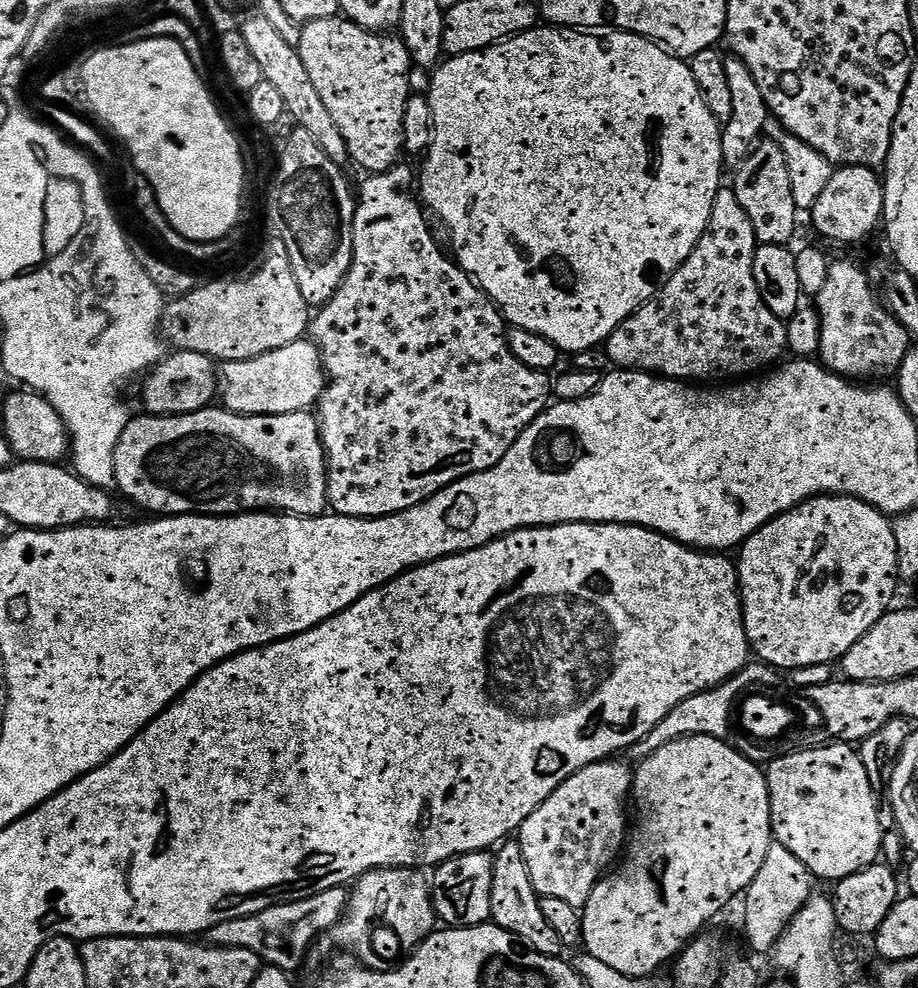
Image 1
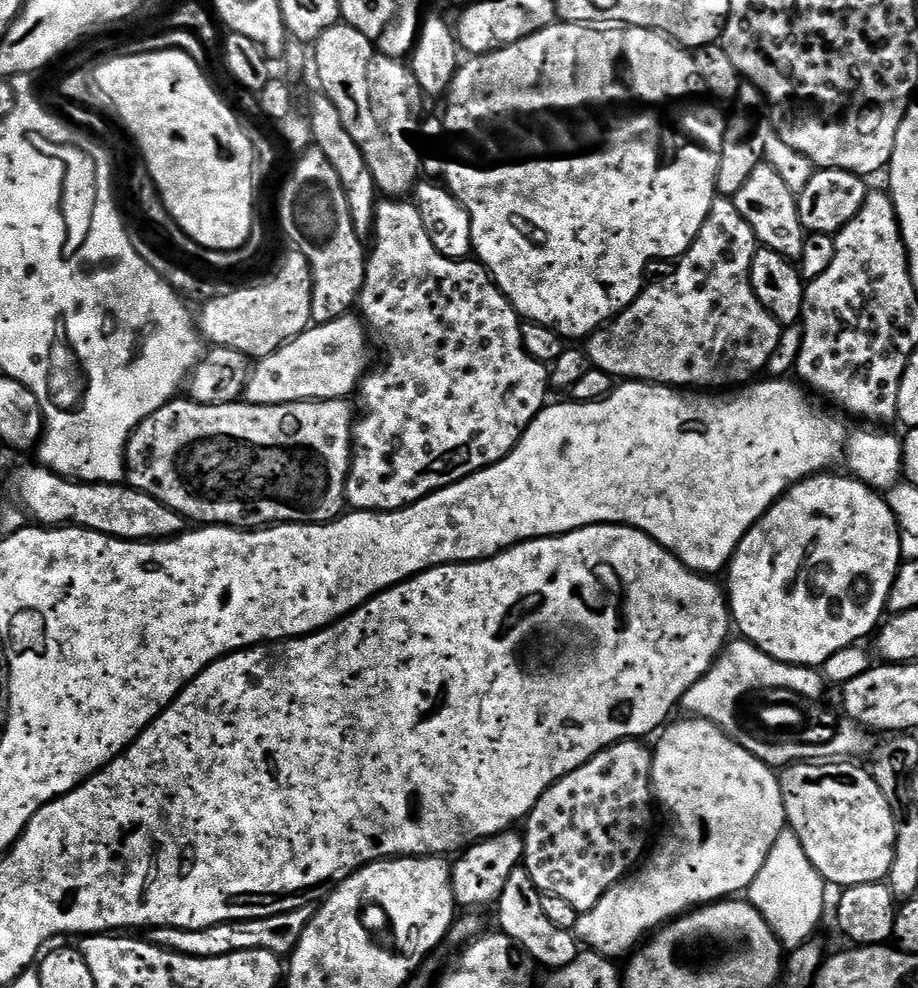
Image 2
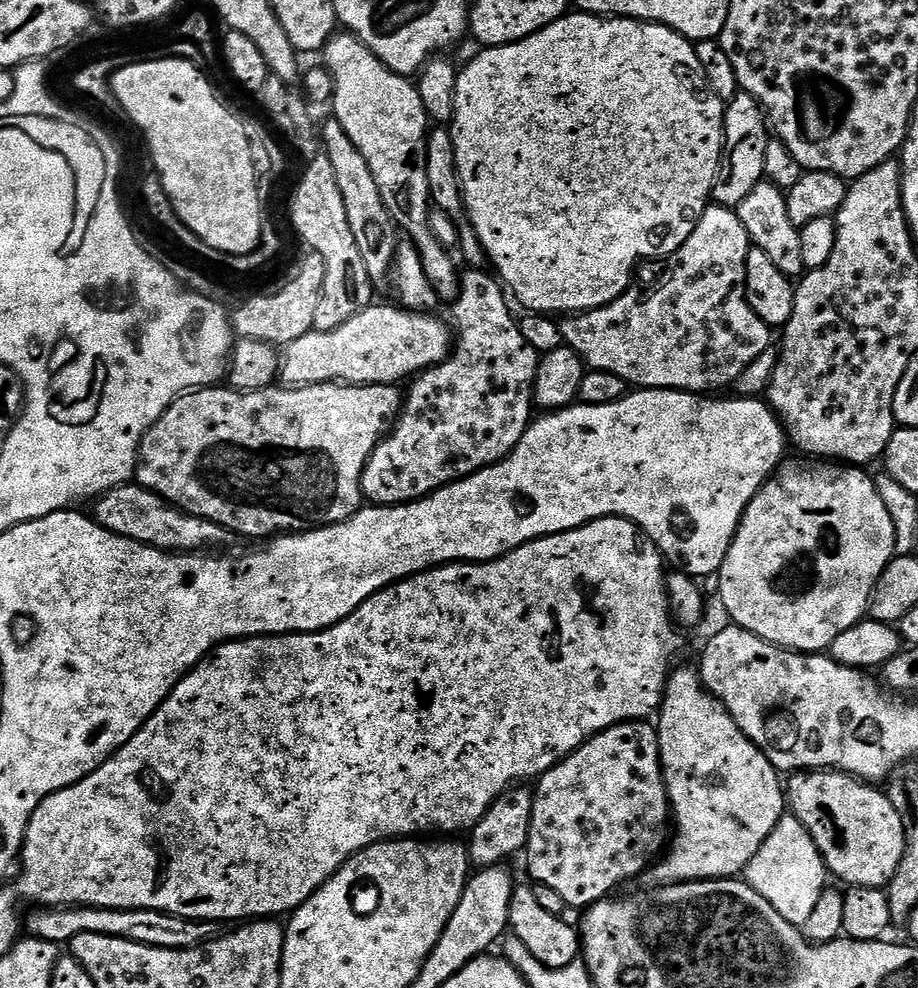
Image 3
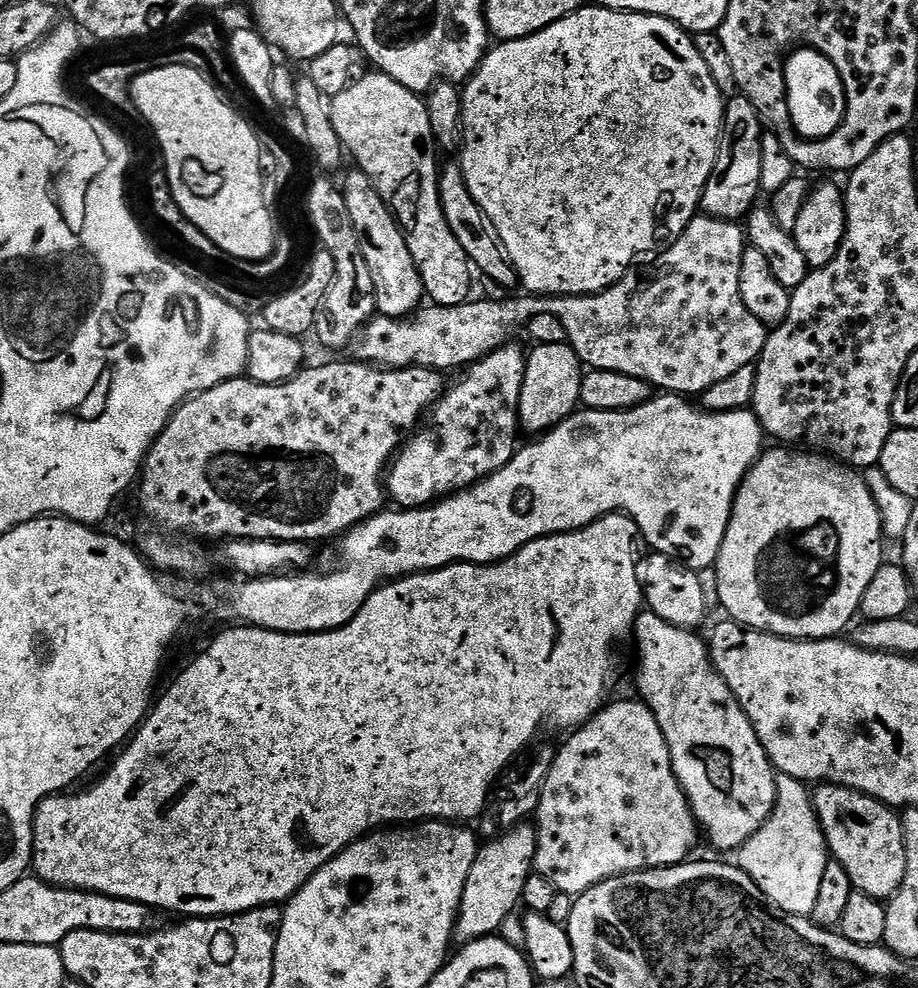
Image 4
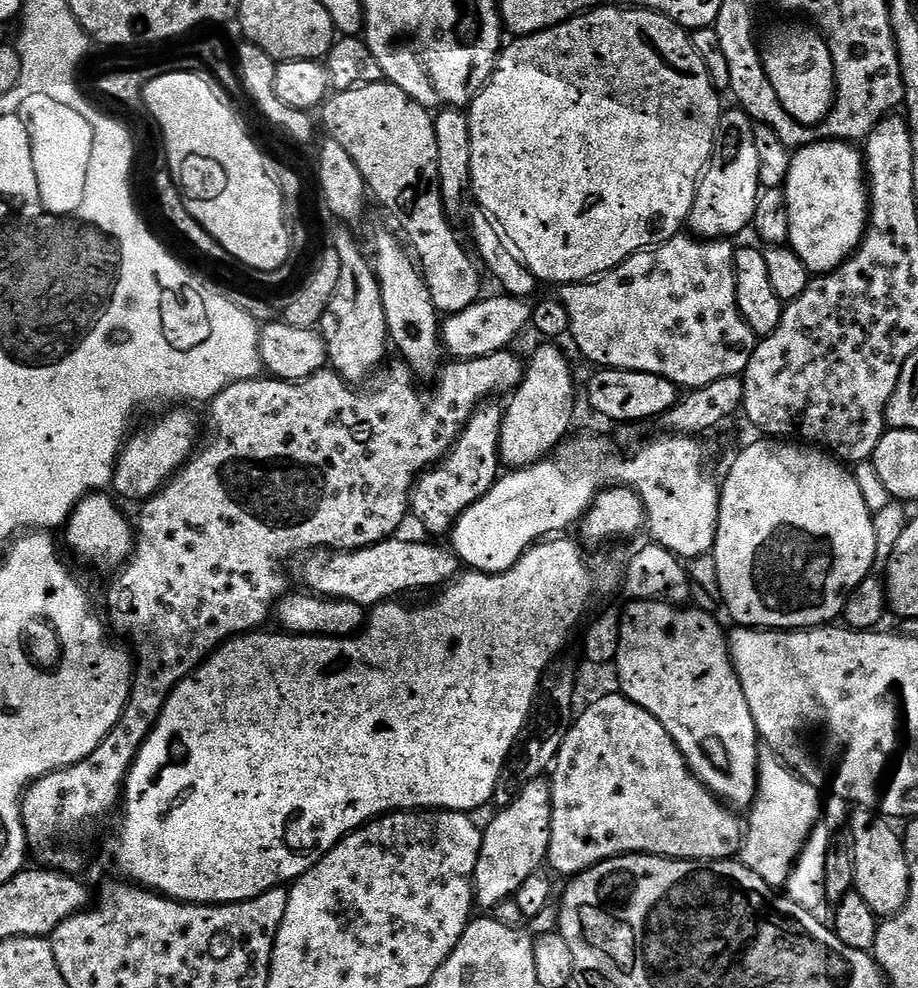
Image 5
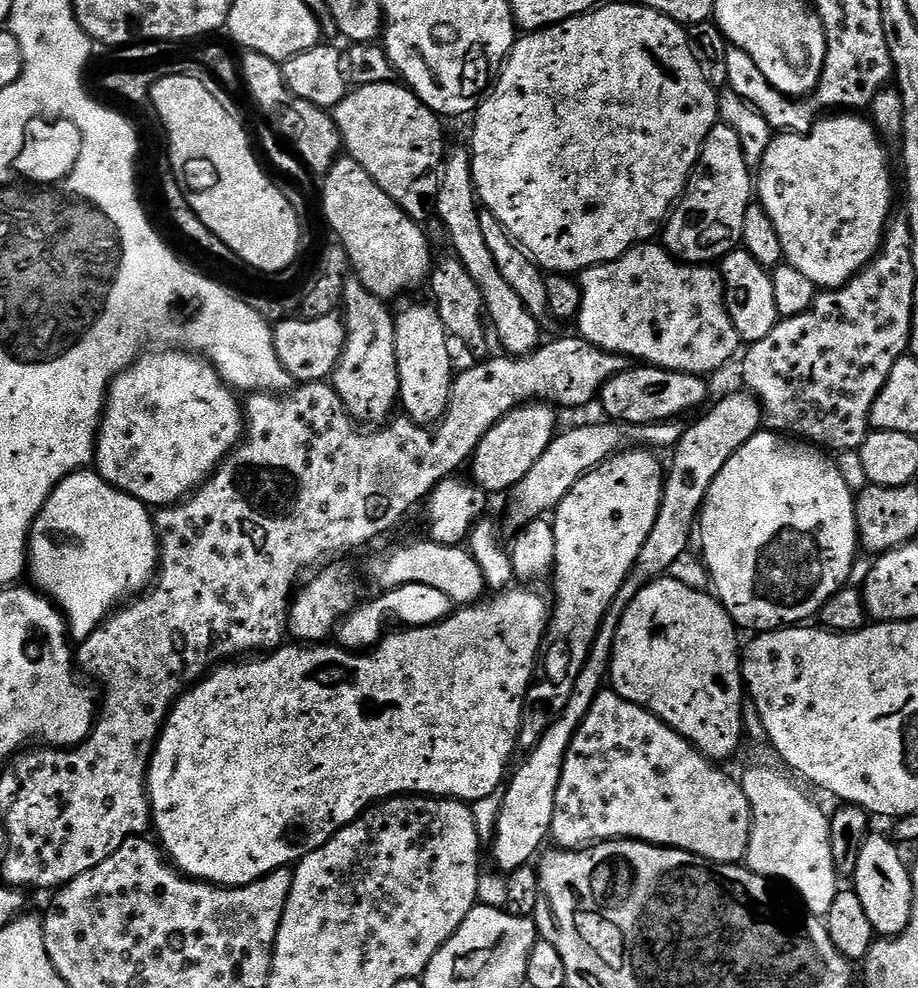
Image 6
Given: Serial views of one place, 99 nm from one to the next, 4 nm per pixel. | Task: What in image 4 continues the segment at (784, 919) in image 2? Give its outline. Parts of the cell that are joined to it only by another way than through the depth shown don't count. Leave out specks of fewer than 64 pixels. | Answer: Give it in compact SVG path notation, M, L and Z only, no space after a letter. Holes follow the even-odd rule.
M783 774L777 775L776 777L776 801L774 802L774 810L770 814L770 818L766 818L766 822L760 827L756 833L746 841L741 848L738 850L738 866L743 870L751 880L757 884L762 890L762 894L766 894L766 898L770 901L775 908L781 908L786 910L786 914L794 914L795 916L807 916L811 917L812 911L814 910L814 901L818 899L818 889L822 882L822 873L826 871L826 866L830 859L830 853L828 851L828 844L824 841L824 831L820 829L820 823L816 817L816 808L812 805L813 793L808 792L809 785L803 780L795 780L793 776L786 776Z

